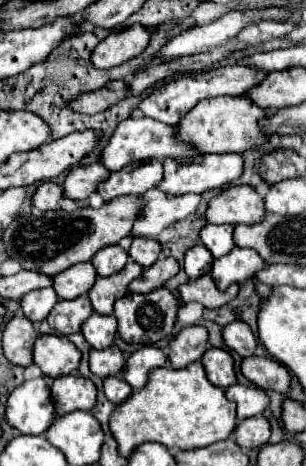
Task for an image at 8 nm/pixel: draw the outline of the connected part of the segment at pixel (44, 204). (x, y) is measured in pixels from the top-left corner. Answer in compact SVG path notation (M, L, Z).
M44 182L36 188L34 192L34 198L32 198L32 204L40 210L60 210L60 200L64 198L64 190L62 186L54 184L54 182Z

